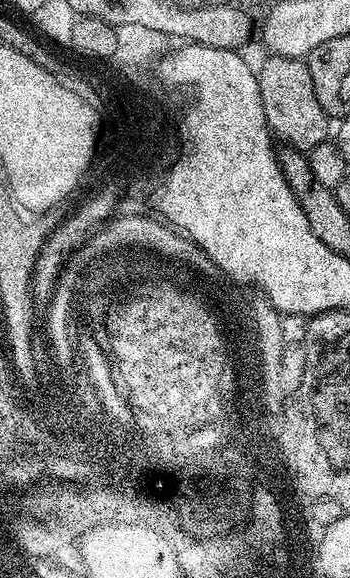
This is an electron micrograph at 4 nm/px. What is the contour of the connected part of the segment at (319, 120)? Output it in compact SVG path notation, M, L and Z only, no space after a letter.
M270 55L267 58L262 69L257 70L266 125L271 134L275 138L280 137L287 146L309 151L331 136L332 118L324 111L324 107L320 107L320 99L316 99L316 91L312 87L312 75L305 60L277 55Z

